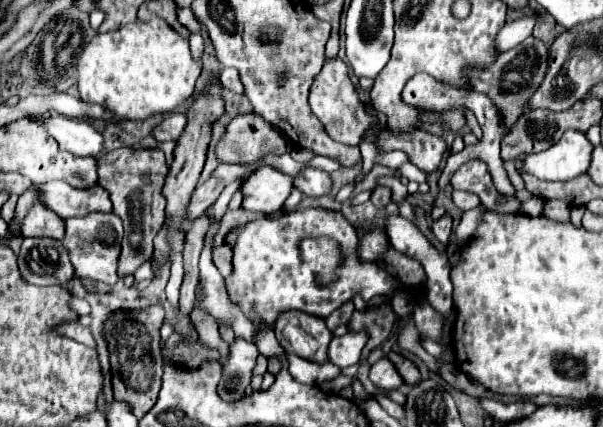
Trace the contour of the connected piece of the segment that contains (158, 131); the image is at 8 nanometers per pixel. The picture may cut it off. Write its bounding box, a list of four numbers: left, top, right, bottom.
[152,114,186,142]

